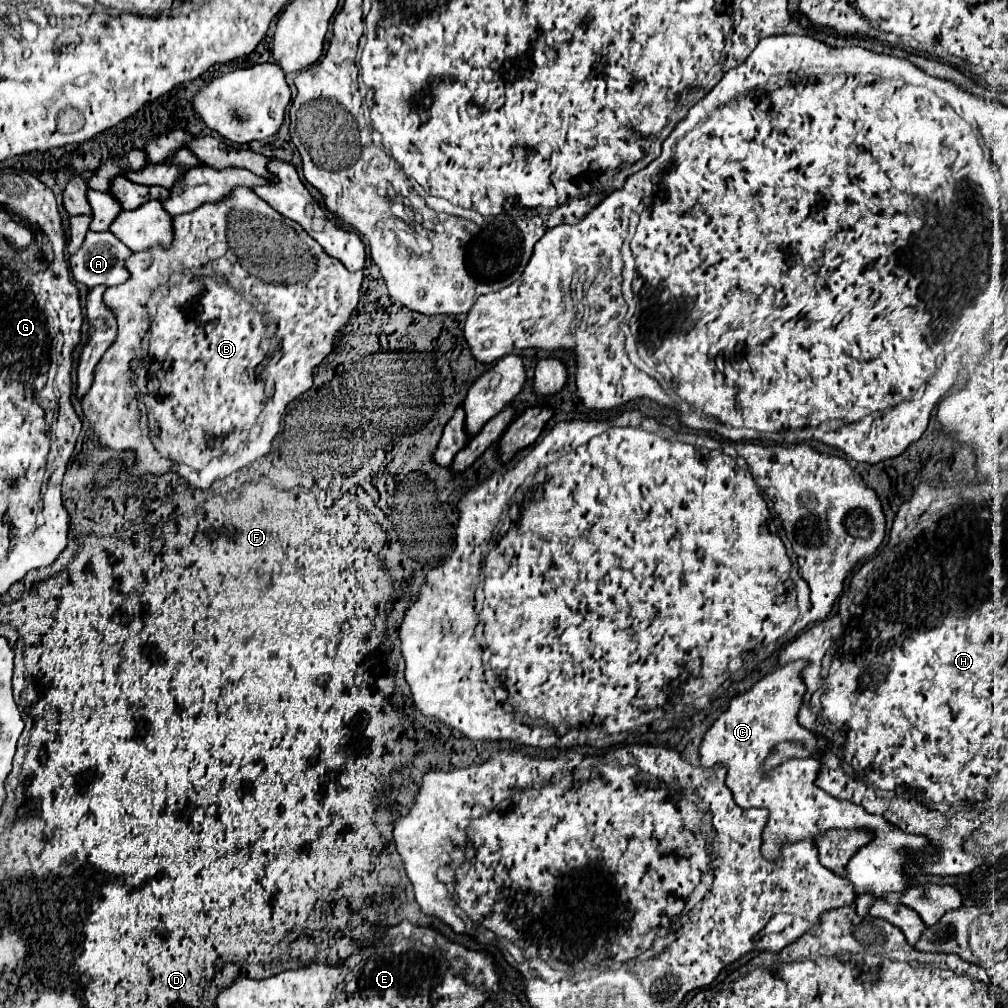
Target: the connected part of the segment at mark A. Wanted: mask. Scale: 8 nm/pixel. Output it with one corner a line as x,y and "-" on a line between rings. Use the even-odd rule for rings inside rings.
90,231
80,253
70,257
74,281
84,283
86,287
120,285
130,279
130,273
124,267
124,261
130,255
132,251
114,233

